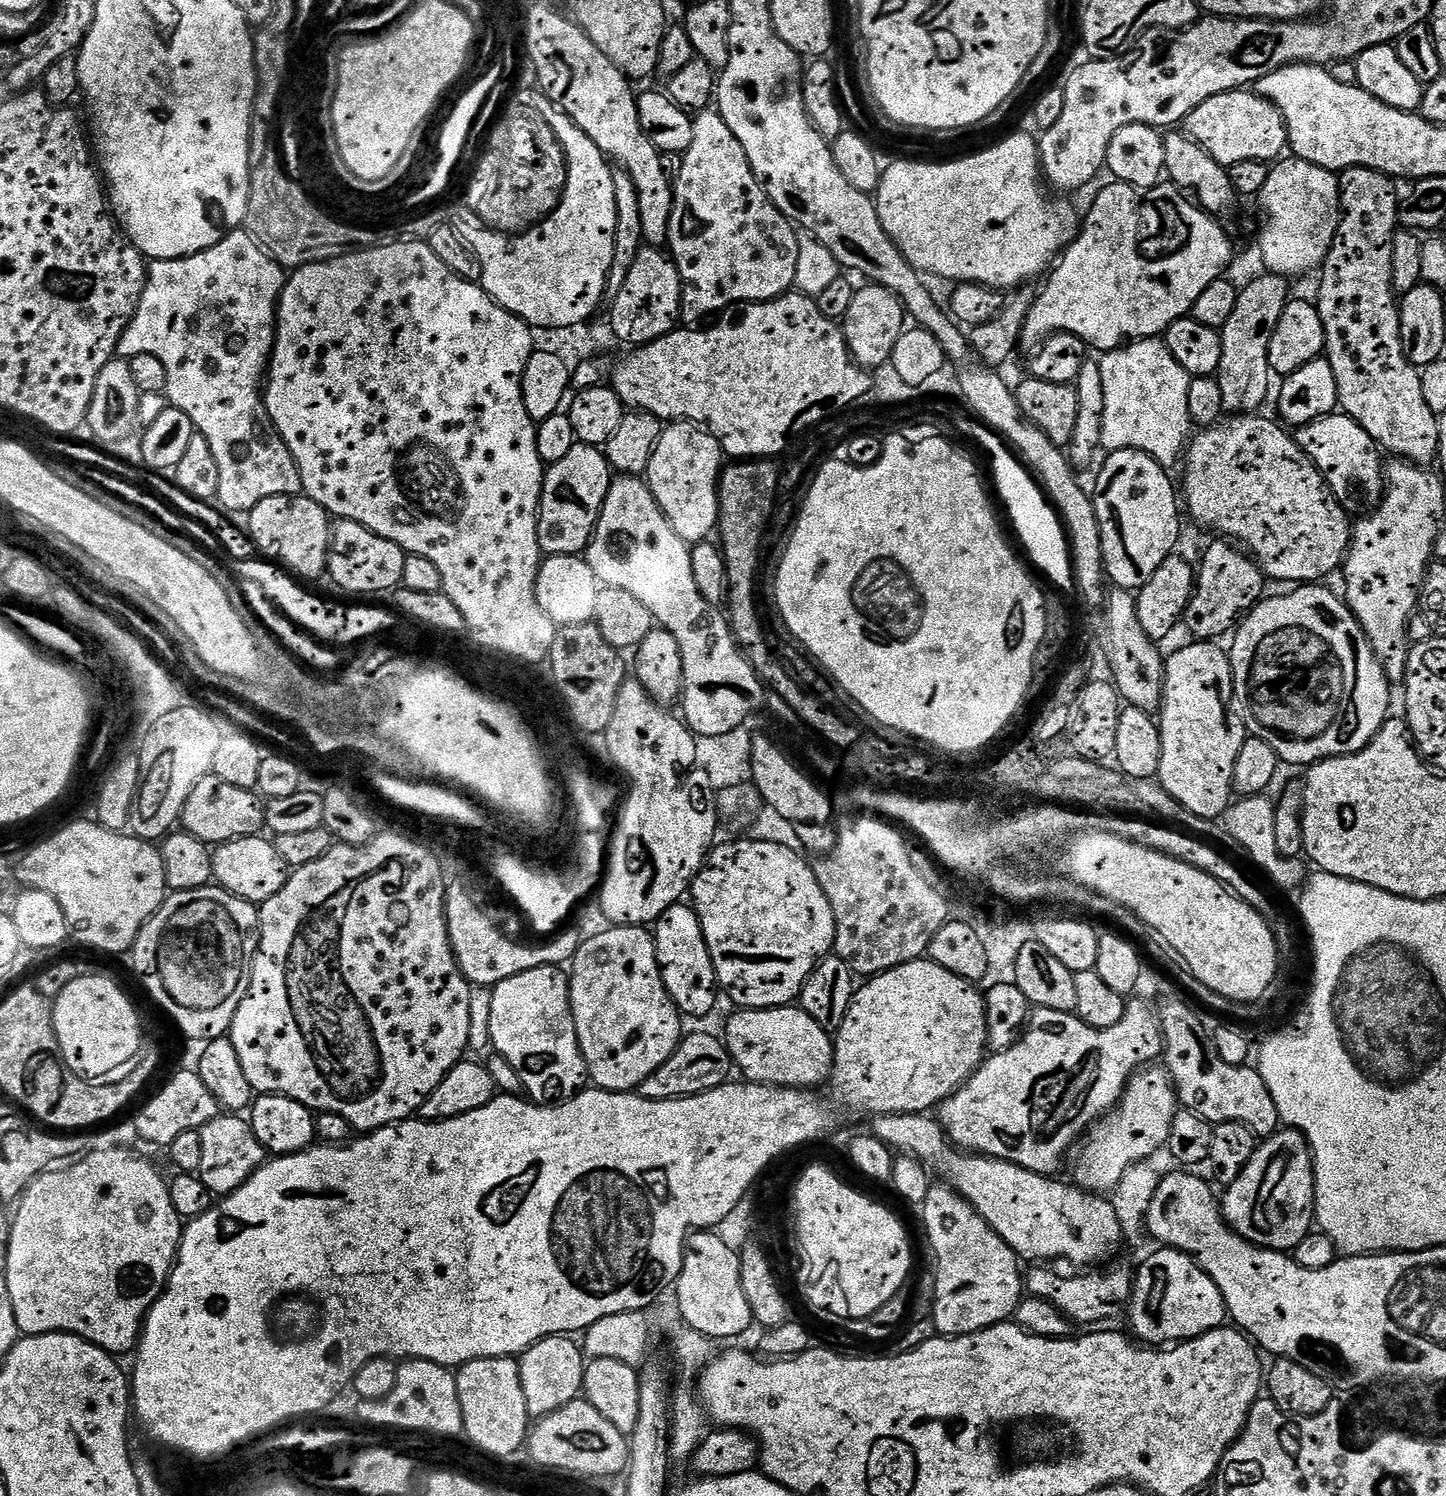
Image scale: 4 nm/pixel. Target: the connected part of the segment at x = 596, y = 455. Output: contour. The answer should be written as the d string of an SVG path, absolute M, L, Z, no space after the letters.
M577 442L566 453L566 458L562 458L562 462L547 465L540 495L540 513L536 519L538 522L538 546L545 557L579 556L587 549L613 479L614 473L611 466L608 465L607 456L595 444Z

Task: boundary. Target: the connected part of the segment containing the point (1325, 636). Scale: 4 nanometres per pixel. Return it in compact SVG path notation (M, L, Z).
M1308 582L1303 586L1293 587L1296 589L1286 593L1285 596L1270 597L1271 595L1269 595L1267 598L1261 599L1260 603L1239 621L1238 627L1231 637L1231 640L1233 639L1232 648L1230 647L1232 695L1236 702L1238 714L1242 718L1247 735L1262 738L1262 742L1266 742L1266 746L1273 748L1285 765L1304 764L1303 766L1311 766L1318 763L1319 760L1360 752L1374 739L1384 721L1390 716L1390 712L1388 712L1390 681L1388 675L1384 673L1384 668L1380 665L1379 658L1376 657L1375 650L1372 649L1368 635L1360 629L1360 623L1356 620L1356 615L1348 608L1347 603L1337 593L1336 597L1330 589L1320 587L1324 586L1316 582Z

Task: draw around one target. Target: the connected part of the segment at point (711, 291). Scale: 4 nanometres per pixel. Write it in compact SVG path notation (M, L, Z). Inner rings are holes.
M716 110L695 113L692 129L694 138L682 153L681 160L684 161L680 164L680 173L674 176L672 213L666 245L680 272L680 315L685 321L695 316L704 316L707 312L719 313L729 306L739 306L745 302L774 300L795 285L798 274L797 229L764 193L763 184L748 165L742 142L734 138L734 130L726 126Z

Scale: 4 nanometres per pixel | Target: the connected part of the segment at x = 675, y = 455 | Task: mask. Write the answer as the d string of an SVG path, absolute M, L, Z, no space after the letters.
M672 422L661 431L658 442L654 446L654 454L650 458L650 466L646 473L646 483L654 494L662 514L674 526L674 534L687 544L694 545L709 539L708 536L717 531L720 519L720 499L716 489L720 486L722 471L722 453L720 444L705 429L687 422Z

